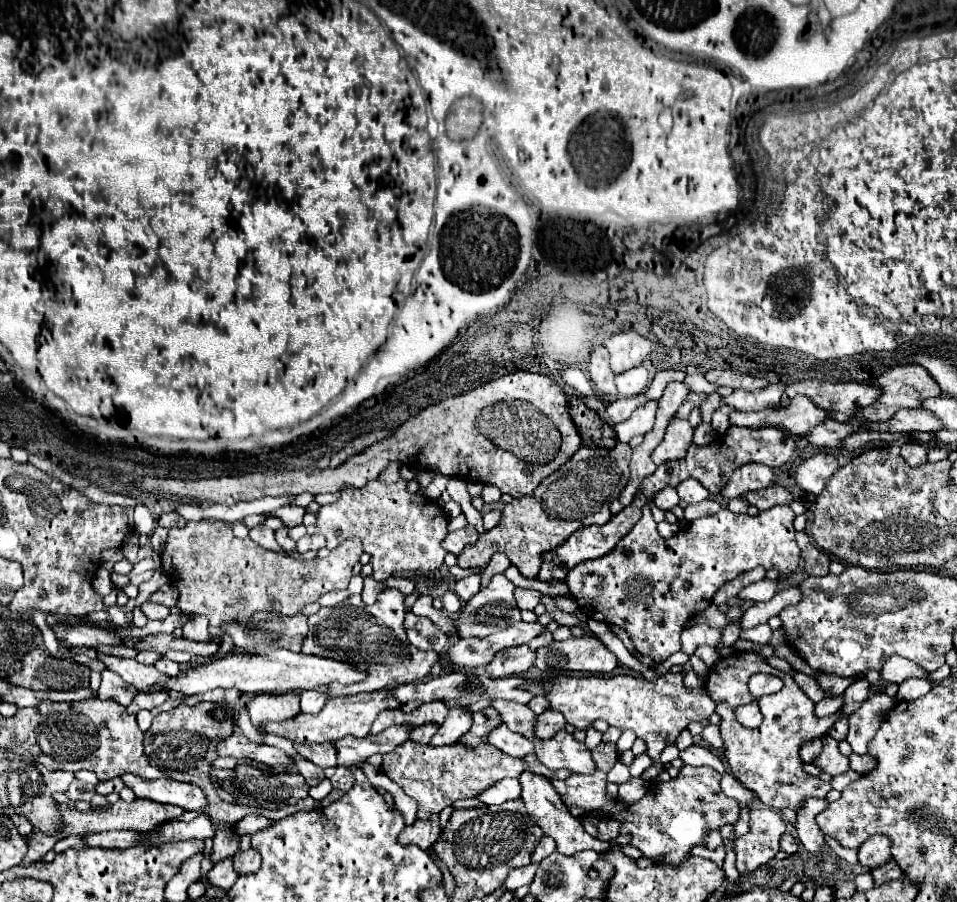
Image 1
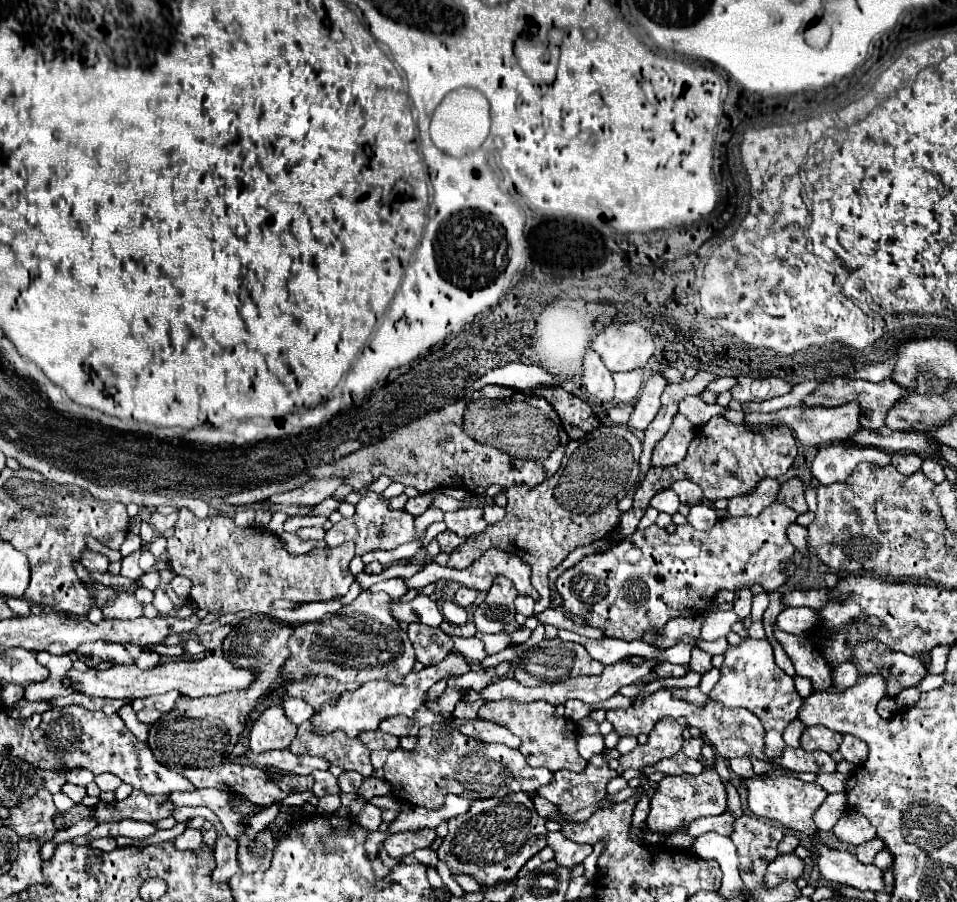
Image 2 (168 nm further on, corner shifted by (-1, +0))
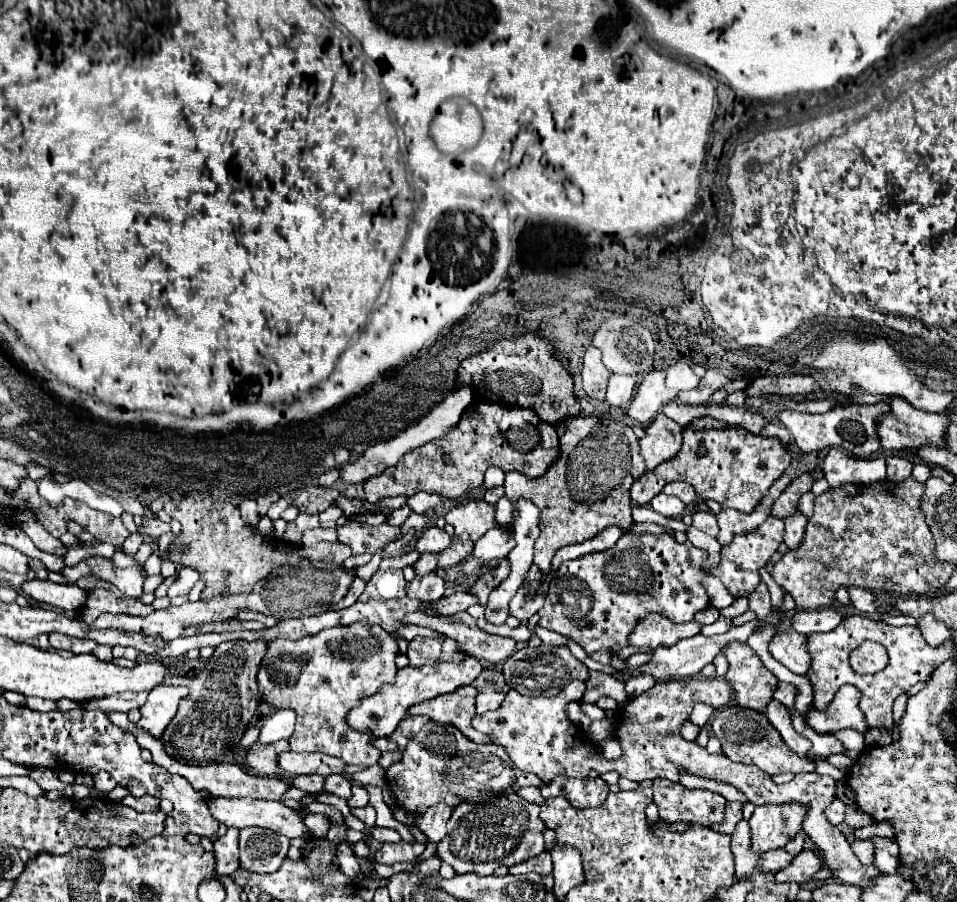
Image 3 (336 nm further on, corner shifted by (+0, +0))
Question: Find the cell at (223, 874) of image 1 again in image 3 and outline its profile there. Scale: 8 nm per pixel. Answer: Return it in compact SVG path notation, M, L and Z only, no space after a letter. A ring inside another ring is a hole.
M229 828L225 836L221 836L213 844L213 854L215 854L215 870L217 874L233 874L239 868L239 848L237 848L237 838L239 830Z

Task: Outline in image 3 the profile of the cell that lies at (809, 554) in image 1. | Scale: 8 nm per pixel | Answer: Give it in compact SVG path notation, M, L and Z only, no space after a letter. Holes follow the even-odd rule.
M801 512L785 518L785 536L783 536L783 540L785 540L789 550L795 550L797 546L801 546L803 536L805 536L805 526L807 526L807 518Z

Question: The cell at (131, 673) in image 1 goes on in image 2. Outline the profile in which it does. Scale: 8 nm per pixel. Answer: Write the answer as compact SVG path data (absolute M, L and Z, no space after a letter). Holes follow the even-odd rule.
M90 642L90 644L80 644L76 648L76 654L80 660L84 660L86 666L96 666L100 662L110 662L110 664L134 664L132 656L124 650L124 646L114 644L114 642Z

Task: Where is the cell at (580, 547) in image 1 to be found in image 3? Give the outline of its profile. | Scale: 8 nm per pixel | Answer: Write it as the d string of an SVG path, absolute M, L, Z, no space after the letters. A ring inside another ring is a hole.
M711 428L711 430L685 430L681 452L659 464L651 476L645 472L631 486L631 500L639 506L651 502L655 494L663 490L667 482L683 480L693 484L697 496L703 500L717 500L723 508L735 508L741 512L751 512L759 500L765 496L767 488L789 468L791 452L779 438L761 438L743 428Z

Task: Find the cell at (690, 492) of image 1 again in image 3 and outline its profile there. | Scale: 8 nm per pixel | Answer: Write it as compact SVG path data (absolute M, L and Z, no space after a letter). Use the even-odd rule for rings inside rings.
M669 482L665 488L663 488L665 494L673 494L677 498L681 498L685 504L691 504L695 500L695 490L691 484L685 484L685 482Z

